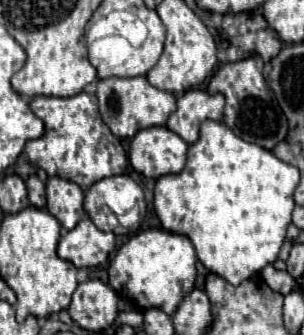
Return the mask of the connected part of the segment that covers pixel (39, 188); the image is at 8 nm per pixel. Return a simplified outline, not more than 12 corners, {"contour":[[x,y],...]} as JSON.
{"contour":[[39,176],[27,180],[29,202],[45,208],[45,184]]}

